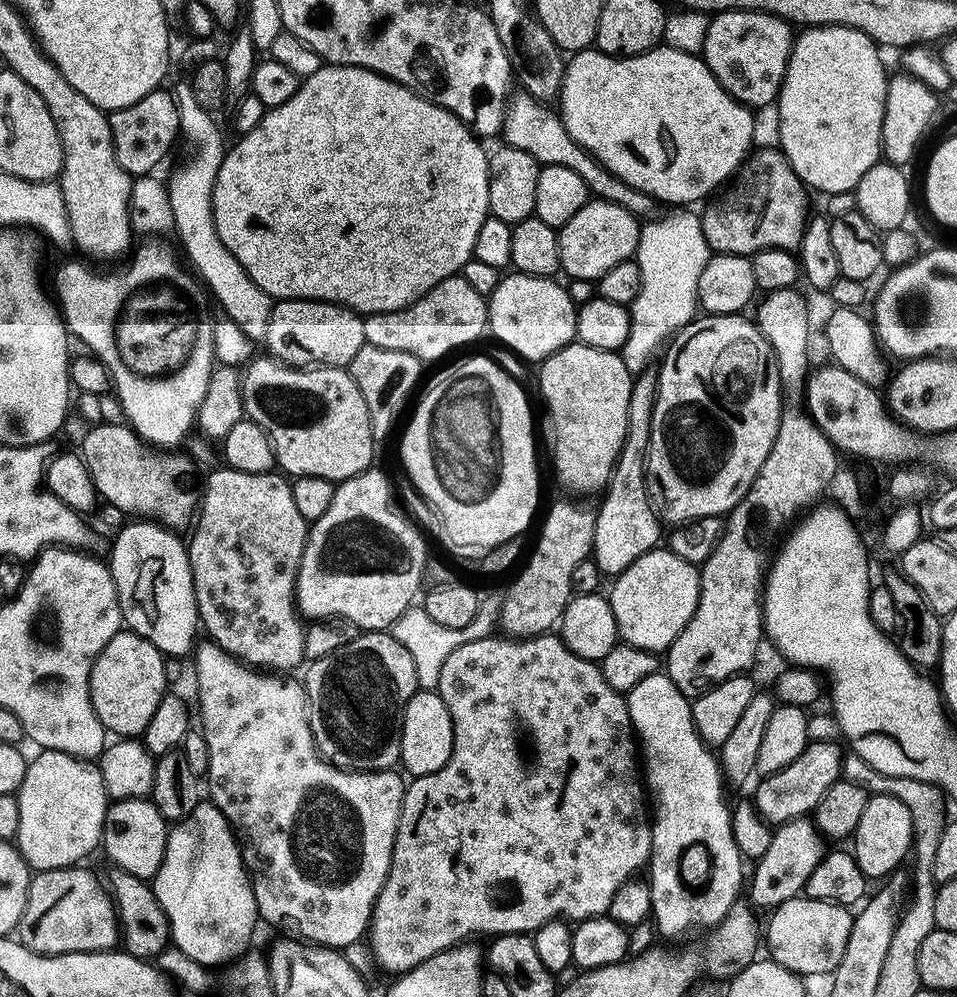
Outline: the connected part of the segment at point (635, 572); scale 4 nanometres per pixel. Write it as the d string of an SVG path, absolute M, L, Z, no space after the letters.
M657 550L638 558L626 574L615 577L616 585L610 591L621 641L647 652L667 653L698 610L702 591L700 576L702 572L697 565L684 561L671 550Z

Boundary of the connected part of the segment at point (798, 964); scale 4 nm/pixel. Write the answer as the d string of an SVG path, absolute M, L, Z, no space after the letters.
M797 898L786 902L780 908L771 913L772 921L768 924L768 948L771 959L776 963L786 966L791 972L797 972L800 976L824 976L835 973L844 961L844 955L850 942L850 934L854 923L854 916L845 905L831 904L830 902L818 902L807 898Z

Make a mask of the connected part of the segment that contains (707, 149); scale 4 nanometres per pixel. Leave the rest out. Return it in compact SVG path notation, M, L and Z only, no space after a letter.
M667 46L654 48L651 52L641 56L623 58L607 56L606 53L599 50L575 53L567 61L564 69L564 85L560 91L558 112L570 138L574 138L574 142L578 142L578 146L582 146L598 163L606 166L606 170L610 170L610 174L622 178L622 182L642 190L647 196L652 196L658 202L664 203L665 200L666 203L672 204L668 206L696 206L692 204L698 203L699 200L707 201L709 198L715 197L739 173L754 152L752 143L756 140L756 120L752 117L755 116L753 109L738 103L733 96L726 94L726 90L720 85L718 78L714 78L714 74L701 57L682 54Z

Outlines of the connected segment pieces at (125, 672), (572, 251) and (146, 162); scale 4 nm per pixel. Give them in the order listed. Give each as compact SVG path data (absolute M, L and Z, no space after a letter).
M131 630L121 631L102 650L92 667L92 705L109 733L117 732L120 738L143 737L169 691L164 663L164 653Z
M593 199L575 218L566 222L560 234L560 267L563 275L573 276L576 280L592 280L598 282L614 266L622 266L622 262L633 259L640 250L641 221L622 210L622 206L614 206L610 202Z
M171 91L151 92L142 102L134 102L126 110L118 110L108 117L114 134L114 154L118 154L118 166L133 178L159 173L160 163L172 152L176 139L181 139L179 107Z

